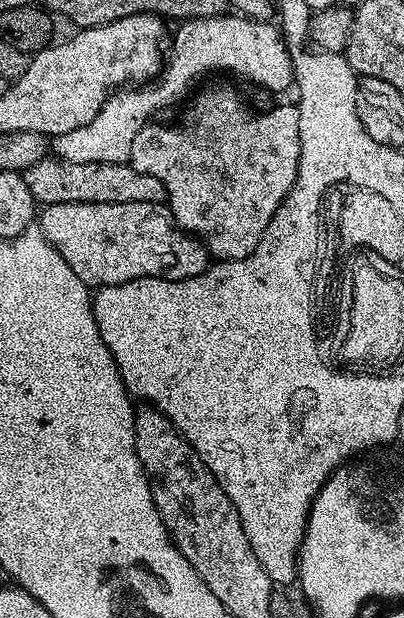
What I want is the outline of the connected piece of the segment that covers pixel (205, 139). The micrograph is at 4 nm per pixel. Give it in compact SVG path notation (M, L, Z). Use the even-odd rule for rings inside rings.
M209 86L206 90L199 90L192 95L192 98L194 97L193 103L190 104L189 111L182 116L181 126L156 126L156 124L150 124L142 128L139 136L135 136L135 140L131 144L131 156L128 163L139 172L145 172L147 176L155 176L163 183L168 208L178 226L186 234L192 234L193 237L198 238L214 259L246 258L246 256L253 253L253 250L261 242L261 238L267 232L267 228L271 224L275 212L280 208L282 200L287 196L287 192L291 192L291 188L295 184L295 176L299 168L299 152L301 151L301 145L299 144L299 112L296 105L289 104L289 106L277 106L274 110L267 111L266 114L252 114L245 107L244 100L229 86Z

